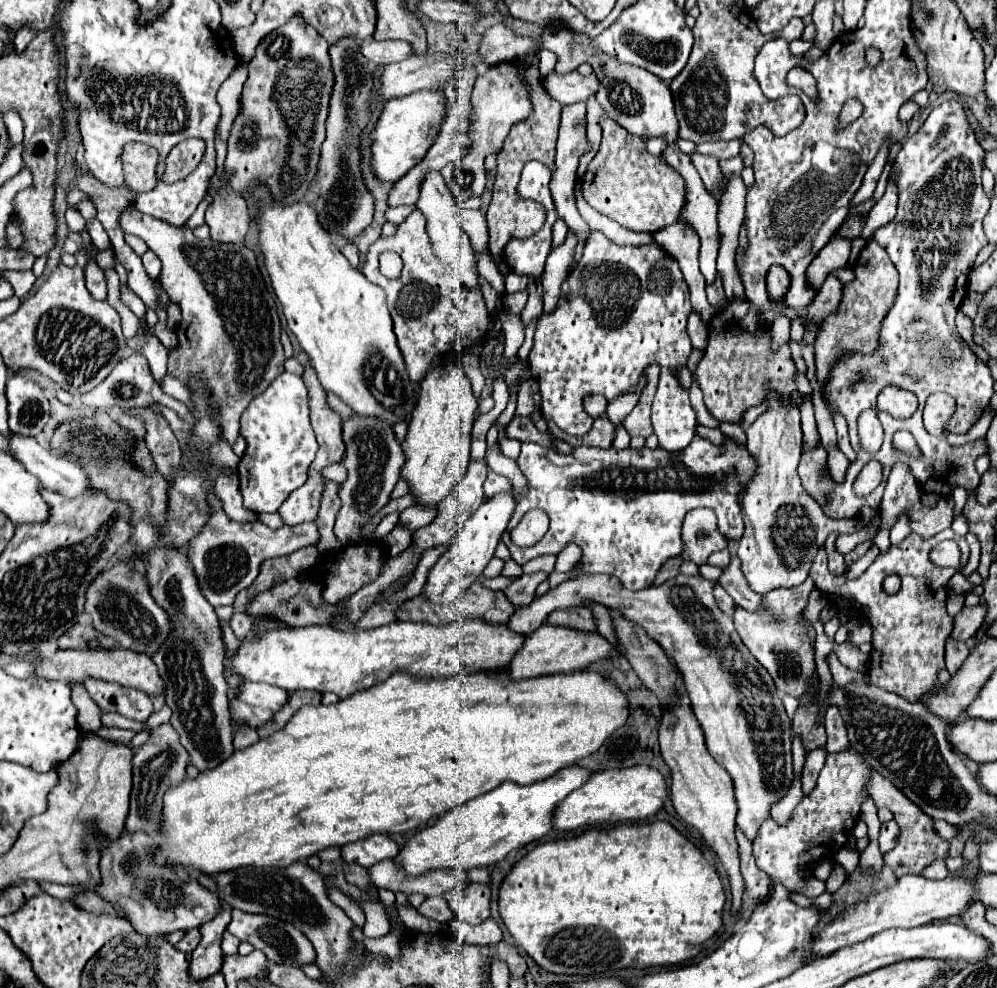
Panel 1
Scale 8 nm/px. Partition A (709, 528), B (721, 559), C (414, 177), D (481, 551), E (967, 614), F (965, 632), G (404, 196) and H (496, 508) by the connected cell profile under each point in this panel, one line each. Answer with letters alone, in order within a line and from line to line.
A
B
C G
D H
E F

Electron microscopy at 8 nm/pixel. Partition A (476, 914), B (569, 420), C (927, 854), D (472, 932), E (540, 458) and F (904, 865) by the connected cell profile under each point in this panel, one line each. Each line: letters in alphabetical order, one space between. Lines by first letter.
A
B
C F
D
E

